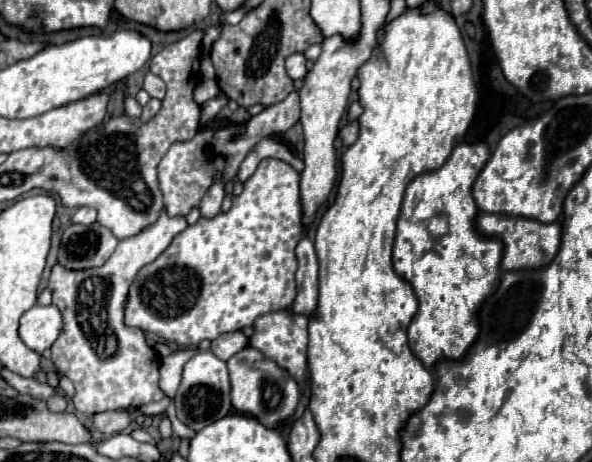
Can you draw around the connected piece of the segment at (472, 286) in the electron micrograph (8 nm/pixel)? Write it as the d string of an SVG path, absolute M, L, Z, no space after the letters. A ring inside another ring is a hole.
M485 141L459 143L443 167L417 175L405 189L397 221L393 265L411 283L419 301L407 335L413 355L427 369L439 359L463 359L471 343L479 337L477 311L499 285L503 243L501 239L479 235L475 227L479 209L471 195L471 187L489 155L491 151ZM435 215L445 215L449 221L447 233L439 239L433 239L427 231Z

